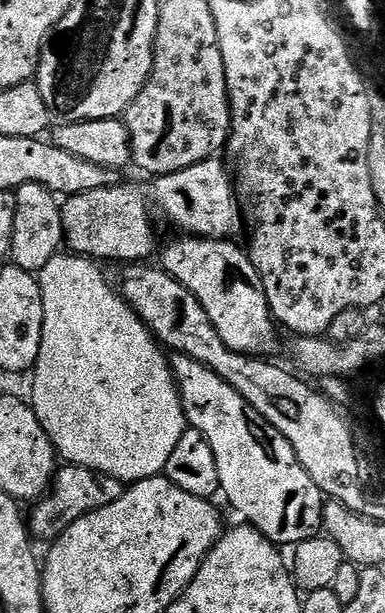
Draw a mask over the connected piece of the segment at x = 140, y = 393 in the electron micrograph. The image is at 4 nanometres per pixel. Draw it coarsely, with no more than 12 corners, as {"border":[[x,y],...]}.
{"border":[[90,257],[38,272],[29,402],[60,460],[130,485],[189,426]]}

